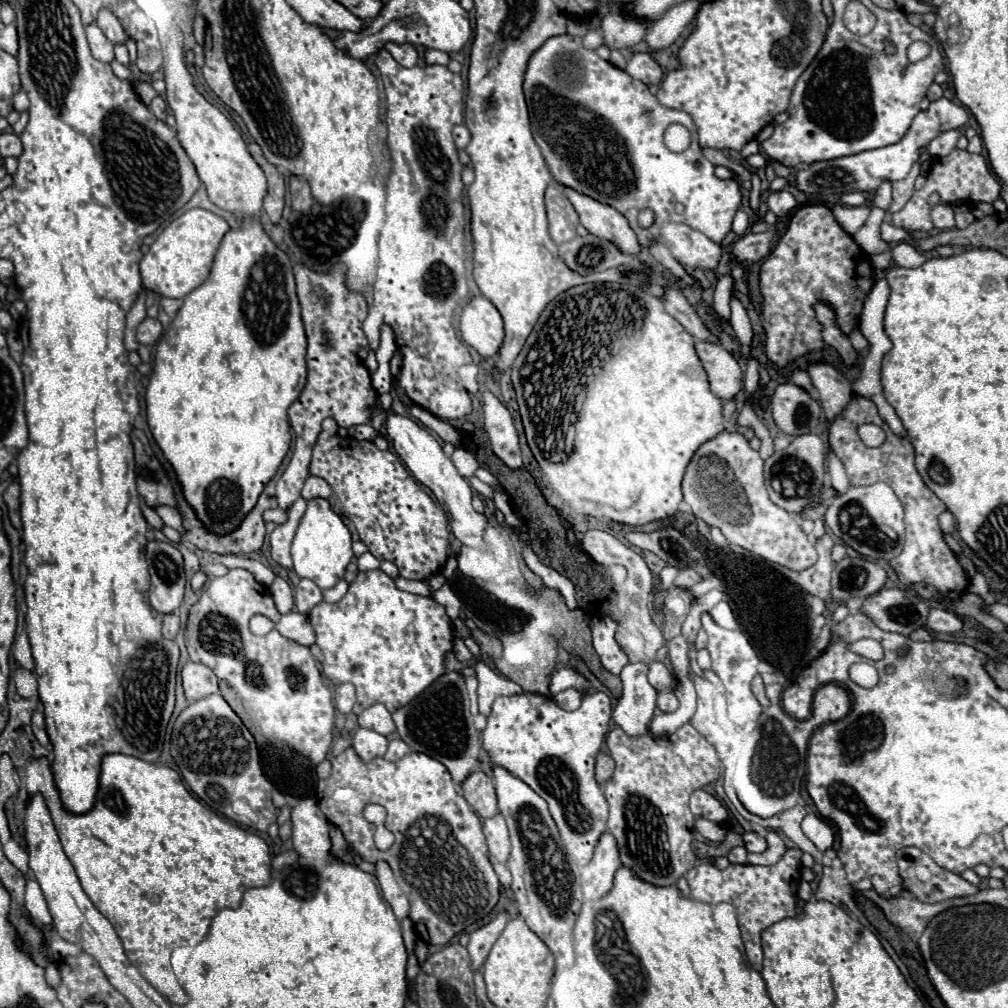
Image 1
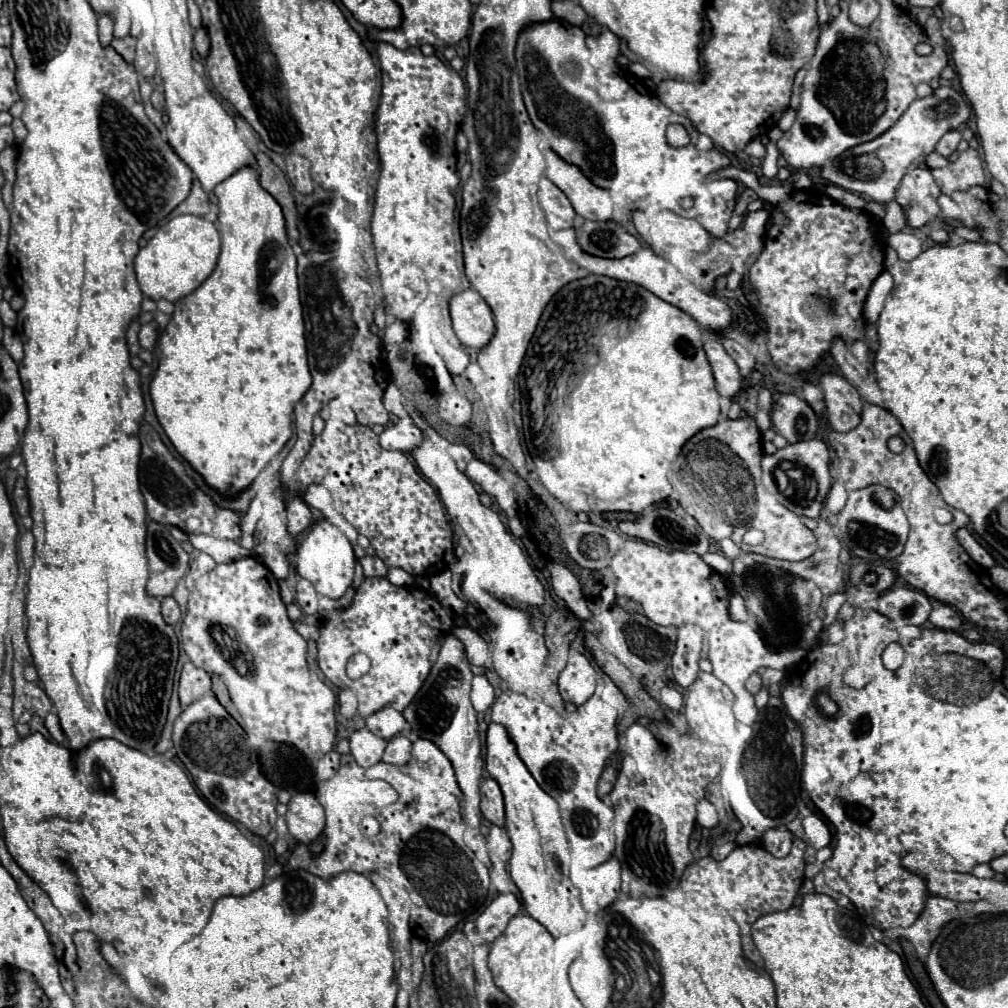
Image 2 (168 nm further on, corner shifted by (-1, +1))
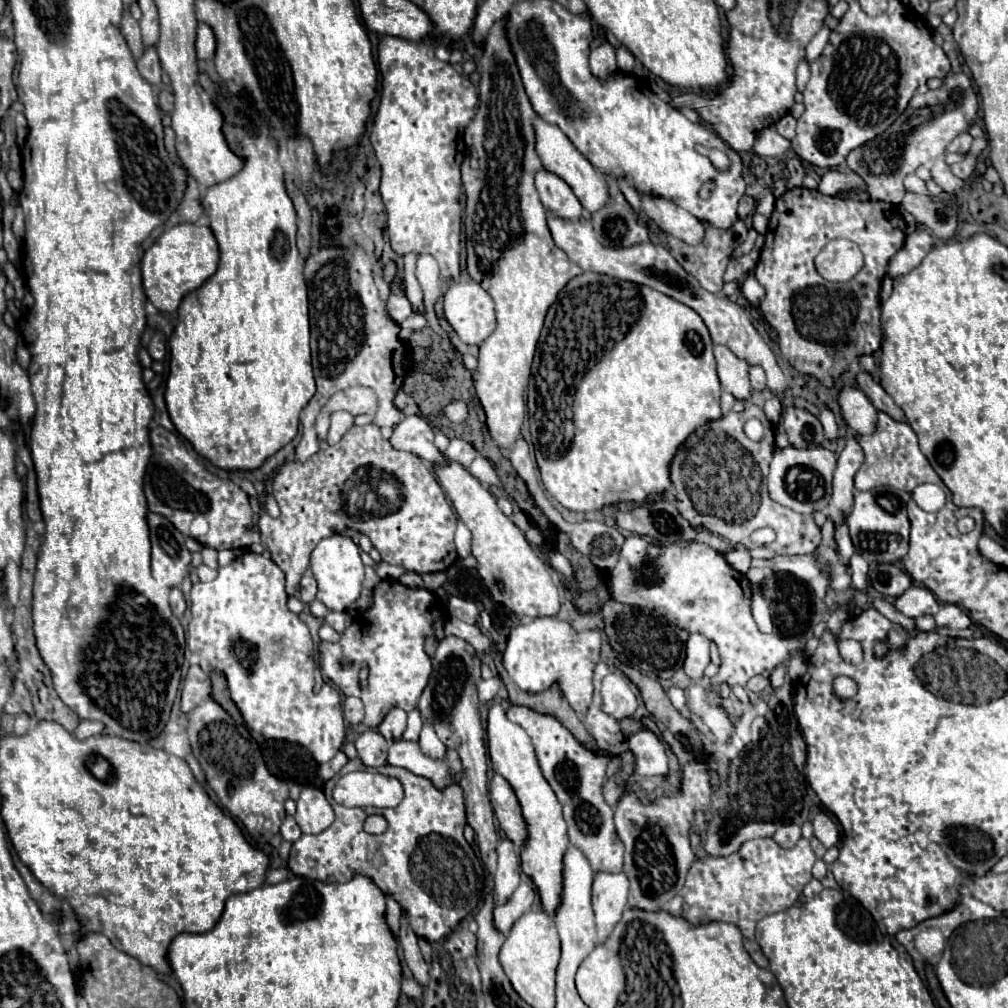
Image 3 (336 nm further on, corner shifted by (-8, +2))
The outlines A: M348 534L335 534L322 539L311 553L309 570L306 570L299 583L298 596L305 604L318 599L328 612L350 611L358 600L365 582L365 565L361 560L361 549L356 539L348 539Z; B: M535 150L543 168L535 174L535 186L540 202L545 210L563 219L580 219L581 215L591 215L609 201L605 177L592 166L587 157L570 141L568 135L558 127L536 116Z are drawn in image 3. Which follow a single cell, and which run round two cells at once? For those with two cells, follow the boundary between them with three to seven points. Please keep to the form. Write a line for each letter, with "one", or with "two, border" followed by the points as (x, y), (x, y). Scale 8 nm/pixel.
A: two, border (310, 569), (316, 582), (317, 591), (315, 598)
B: two, border (543, 168), (557, 174), (569, 186), (584, 212)

